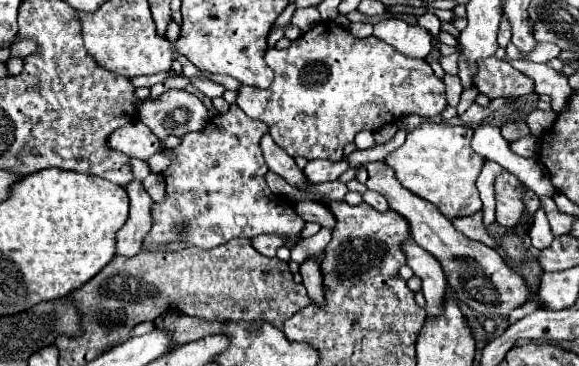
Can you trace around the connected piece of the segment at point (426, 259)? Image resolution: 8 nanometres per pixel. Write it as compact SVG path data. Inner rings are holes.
M413 239L403 241L403 253L407 257L407 265L413 269L417 277L423 279L423 295L427 299L427 315L439 315L443 307L443 295L447 289L447 281L439 261L425 249L421 249Z

